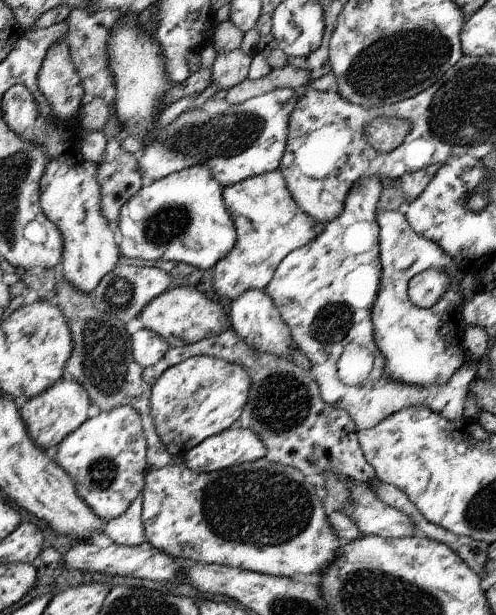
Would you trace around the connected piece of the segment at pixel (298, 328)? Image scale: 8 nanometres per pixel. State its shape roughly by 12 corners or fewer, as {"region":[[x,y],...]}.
{"region":[[363,178],[262,291],[359,430],[403,407],[462,419],[479,362],[401,385],[374,339],[377,206]]}

